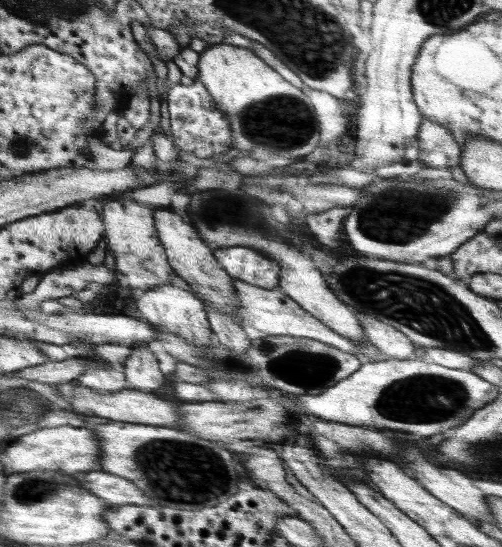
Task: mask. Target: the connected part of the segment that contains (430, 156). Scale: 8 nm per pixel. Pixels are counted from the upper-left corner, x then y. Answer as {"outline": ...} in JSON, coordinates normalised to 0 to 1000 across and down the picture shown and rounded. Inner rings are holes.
{"outline":[[[843,219],[831,252],[837,260],[839,296],[861,307],[890,307],[912,316],[918,298],[920,265],[900,245],[857,219]]]}

